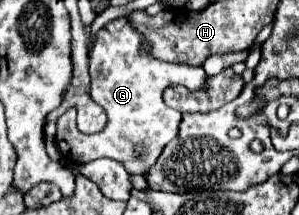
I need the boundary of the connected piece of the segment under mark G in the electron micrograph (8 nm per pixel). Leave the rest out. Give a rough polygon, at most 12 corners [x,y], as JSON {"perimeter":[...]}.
{"perimeter":[[129,17],[89,53],[99,133],[59,117],[69,165],[111,157],[145,175],[177,135],[171,85],[201,89],[203,67],[159,61]]}

